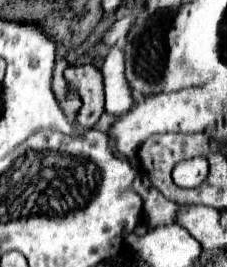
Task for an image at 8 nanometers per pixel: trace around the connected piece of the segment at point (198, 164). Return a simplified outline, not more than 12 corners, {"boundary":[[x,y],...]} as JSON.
{"boundary":[[205,156],[179,162],[173,170],[177,186],[199,186],[209,172]]}

